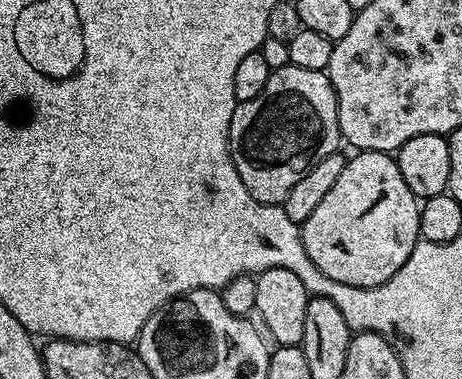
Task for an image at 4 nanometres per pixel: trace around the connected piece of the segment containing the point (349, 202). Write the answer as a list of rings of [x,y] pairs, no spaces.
[[[358,152],[346,161],[340,179],[333,184],[332,190],[308,214],[308,218],[300,226],[300,235],[304,250],[318,269],[328,278],[336,282],[344,282],[357,288],[380,286],[392,278],[408,262],[408,254],[418,245],[418,213],[420,211],[419,197],[408,190],[408,182],[400,175],[398,161],[388,152]]]

